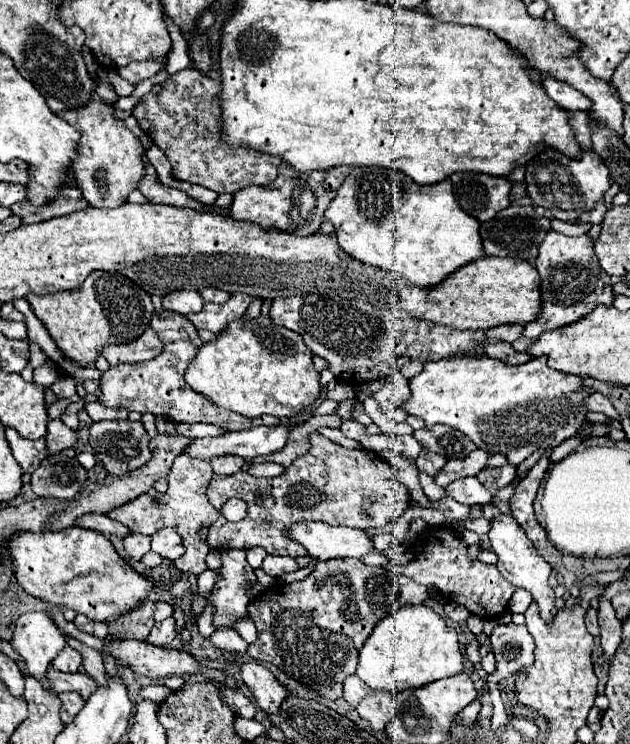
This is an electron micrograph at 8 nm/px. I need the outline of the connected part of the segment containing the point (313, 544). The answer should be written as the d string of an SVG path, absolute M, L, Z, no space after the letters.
M295 522L289 530L287 536L301 544L309 556L319 558L319 560L329 560L329 558L345 558L345 556L353 556L353 558L361 558L369 552L373 552L373 540L363 532L363 530L355 530L355 528L341 528L341 526L329 526L325 522Z

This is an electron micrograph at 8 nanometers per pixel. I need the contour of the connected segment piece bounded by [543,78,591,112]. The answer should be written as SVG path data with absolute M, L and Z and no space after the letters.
M545 78L543 80L543 86L545 86L549 98L555 100L563 110L569 110L569 112L575 112L575 110L589 112L591 110L589 98L585 98L585 94L581 94L579 90L575 90L567 82L553 80L553 78Z

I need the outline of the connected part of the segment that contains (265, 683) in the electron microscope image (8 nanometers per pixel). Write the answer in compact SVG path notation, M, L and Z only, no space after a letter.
M249 662L241 666L241 678L245 682L245 686L251 690L255 704L267 714L277 714L279 706L287 700L289 692L287 688L277 682L277 678L263 666L257 662Z

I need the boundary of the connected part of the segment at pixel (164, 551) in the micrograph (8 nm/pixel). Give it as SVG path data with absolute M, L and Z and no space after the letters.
M161 528L159 532L155 532L151 536L151 550L169 560L183 556L183 552L185 552L185 548L181 544L181 536L169 528Z

